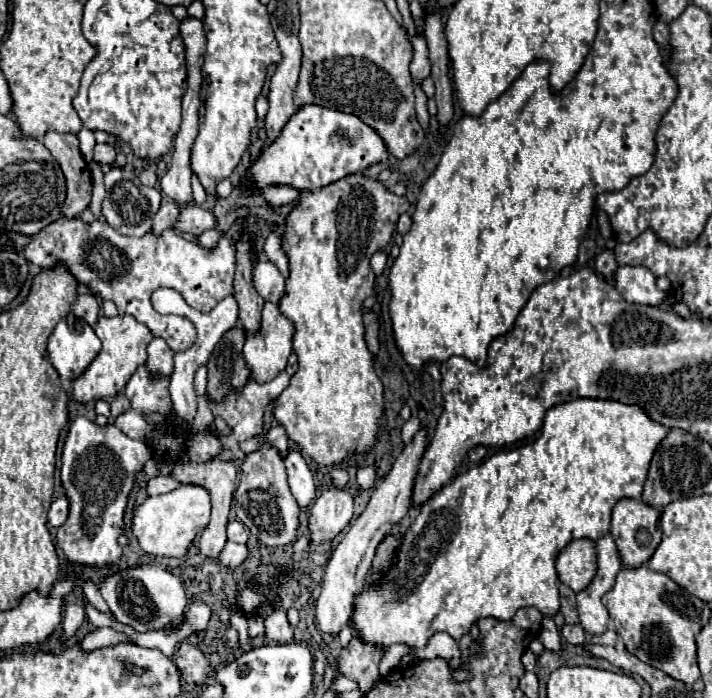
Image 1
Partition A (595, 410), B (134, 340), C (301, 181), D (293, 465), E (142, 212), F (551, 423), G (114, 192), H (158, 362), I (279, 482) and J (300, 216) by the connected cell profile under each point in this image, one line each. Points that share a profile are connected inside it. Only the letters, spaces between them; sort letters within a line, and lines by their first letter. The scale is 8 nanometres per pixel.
A F
B
C
D
E G
H
I
J

